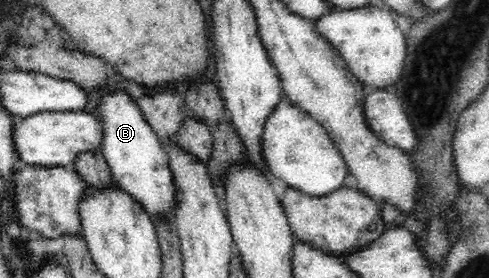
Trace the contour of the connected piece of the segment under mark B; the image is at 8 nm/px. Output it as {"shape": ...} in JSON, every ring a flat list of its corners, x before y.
{"shape":[[107,91,103,93,103,99,101,99,101,107,97,109,99,113,100,131,103,131,103,139,101,141,101,151,85,151,85,153,79,153,74,158,73,165,71,166,81,179,87,182,87,187,91,186,109,186,116,182,116,185,123,186,125,190,137,202,141,203,141,206,145,207,145,211,148,211,151,215,154,223,155,219,167,220,172,222,173,232,177,232,174,220,174,185,173,185,173,172,170,171,169,160,166,159,165,151,163,151,162,141,159,141,157,134,152,130,152,126,148,124,145,115,141,114,139,106,135,105,129,95,121,93,121,91]]}

